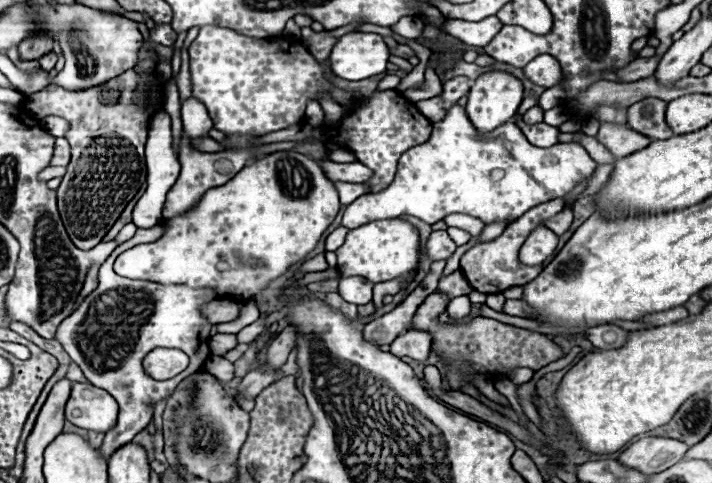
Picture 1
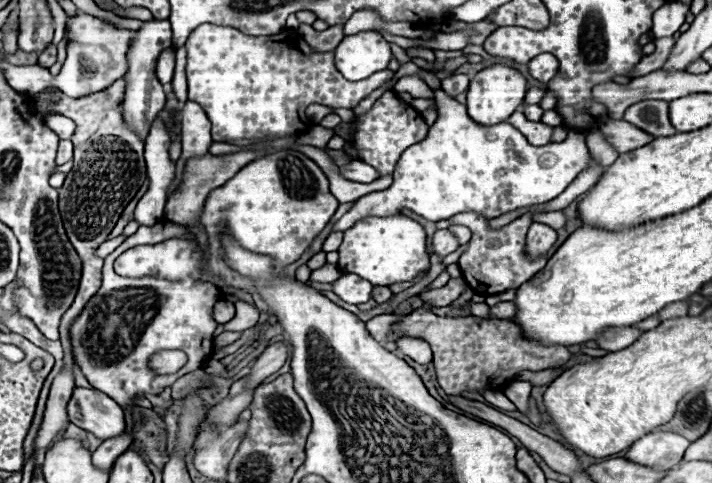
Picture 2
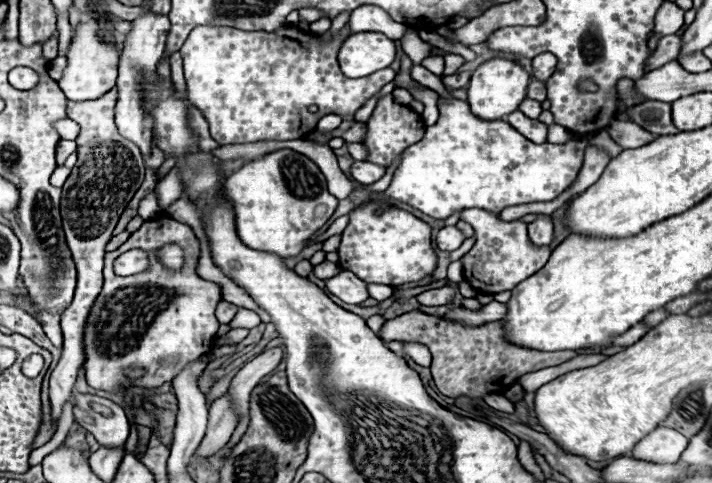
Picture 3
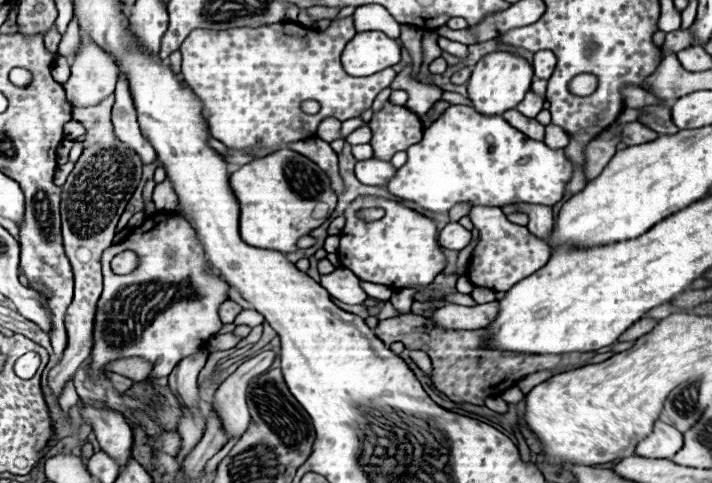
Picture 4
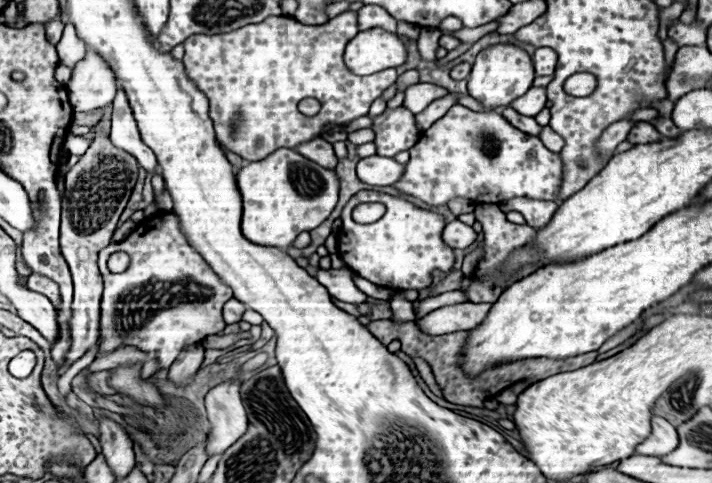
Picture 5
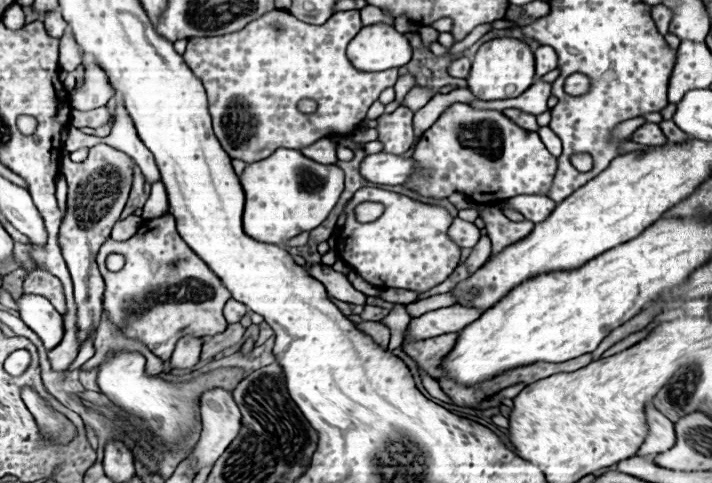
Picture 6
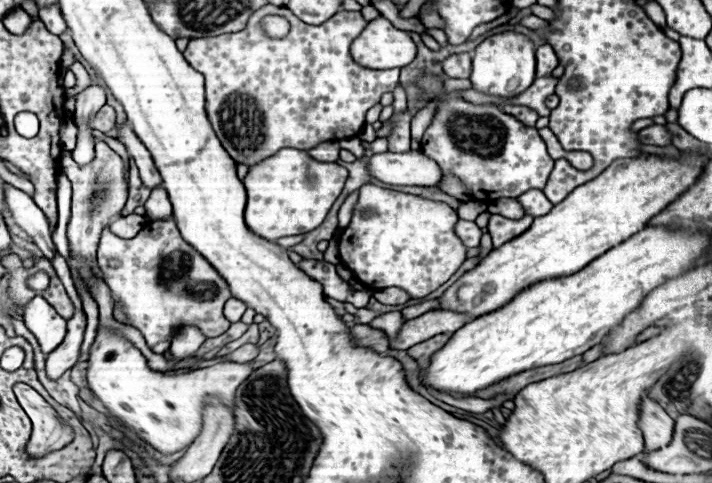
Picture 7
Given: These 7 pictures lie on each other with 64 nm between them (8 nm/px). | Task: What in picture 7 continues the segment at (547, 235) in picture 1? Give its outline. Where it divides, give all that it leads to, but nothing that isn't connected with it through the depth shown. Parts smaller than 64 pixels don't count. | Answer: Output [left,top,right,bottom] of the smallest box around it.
[518,190,552,218]

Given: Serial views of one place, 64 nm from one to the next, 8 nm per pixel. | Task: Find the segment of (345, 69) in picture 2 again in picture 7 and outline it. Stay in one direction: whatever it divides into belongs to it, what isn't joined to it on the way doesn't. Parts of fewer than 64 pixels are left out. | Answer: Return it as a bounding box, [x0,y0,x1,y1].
[352,16,416,70]

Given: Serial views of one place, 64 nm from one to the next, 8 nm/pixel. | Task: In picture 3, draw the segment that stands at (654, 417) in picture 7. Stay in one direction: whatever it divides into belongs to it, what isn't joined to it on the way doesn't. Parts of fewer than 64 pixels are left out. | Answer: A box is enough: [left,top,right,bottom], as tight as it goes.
[632,426,688,464]

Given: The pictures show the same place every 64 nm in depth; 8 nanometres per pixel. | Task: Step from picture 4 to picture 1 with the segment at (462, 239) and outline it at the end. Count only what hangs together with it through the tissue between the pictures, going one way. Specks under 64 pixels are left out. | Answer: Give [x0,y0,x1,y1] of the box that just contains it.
[426,230,456,260]

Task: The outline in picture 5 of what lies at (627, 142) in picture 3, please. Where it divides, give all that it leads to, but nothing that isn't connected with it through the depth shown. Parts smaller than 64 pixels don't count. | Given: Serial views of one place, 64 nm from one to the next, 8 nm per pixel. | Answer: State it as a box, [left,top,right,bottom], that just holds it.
[628,122,662,144]

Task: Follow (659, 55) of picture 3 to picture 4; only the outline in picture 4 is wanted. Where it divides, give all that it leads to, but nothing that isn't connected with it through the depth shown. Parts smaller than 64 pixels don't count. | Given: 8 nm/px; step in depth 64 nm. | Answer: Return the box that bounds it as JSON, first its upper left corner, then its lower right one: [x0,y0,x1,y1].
[662,28,696,56]

